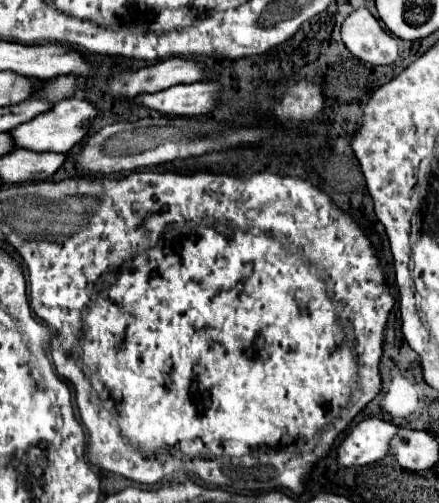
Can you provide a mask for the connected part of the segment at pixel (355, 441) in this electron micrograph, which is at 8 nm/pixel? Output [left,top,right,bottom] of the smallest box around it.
[338,417,398,467]

